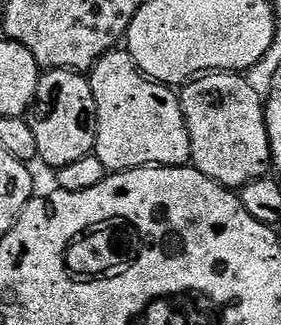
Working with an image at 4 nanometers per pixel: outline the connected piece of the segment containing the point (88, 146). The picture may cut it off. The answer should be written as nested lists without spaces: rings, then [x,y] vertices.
[[[47,70],[40,73],[35,103],[26,115],[29,128],[33,128],[33,136],[37,140],[38,161],[52,166],[52,171],[65,168],[65,164],[73,164],[89,156],[95,149],[95,137],[97,136],[97,104],[93,100],[93,88],[90,81],[78,70]]]

